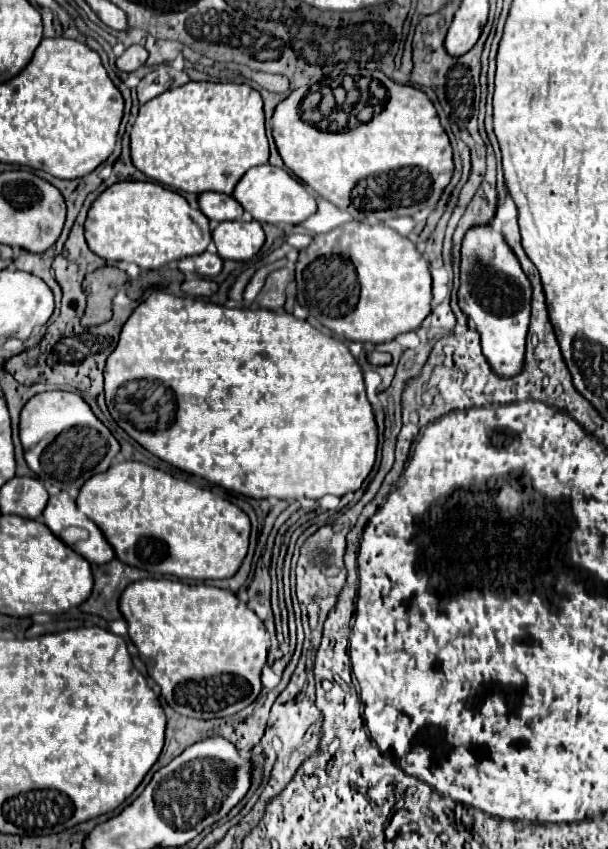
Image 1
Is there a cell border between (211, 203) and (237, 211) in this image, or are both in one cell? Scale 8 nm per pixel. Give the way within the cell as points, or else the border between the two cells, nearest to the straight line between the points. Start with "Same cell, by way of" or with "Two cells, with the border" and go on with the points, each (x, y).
Same cell, by way of (207, 209)

